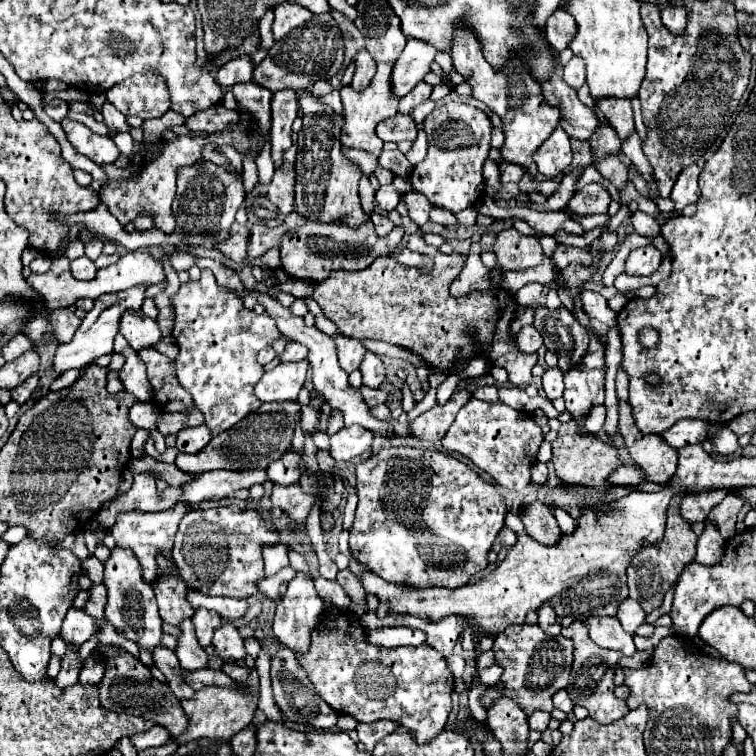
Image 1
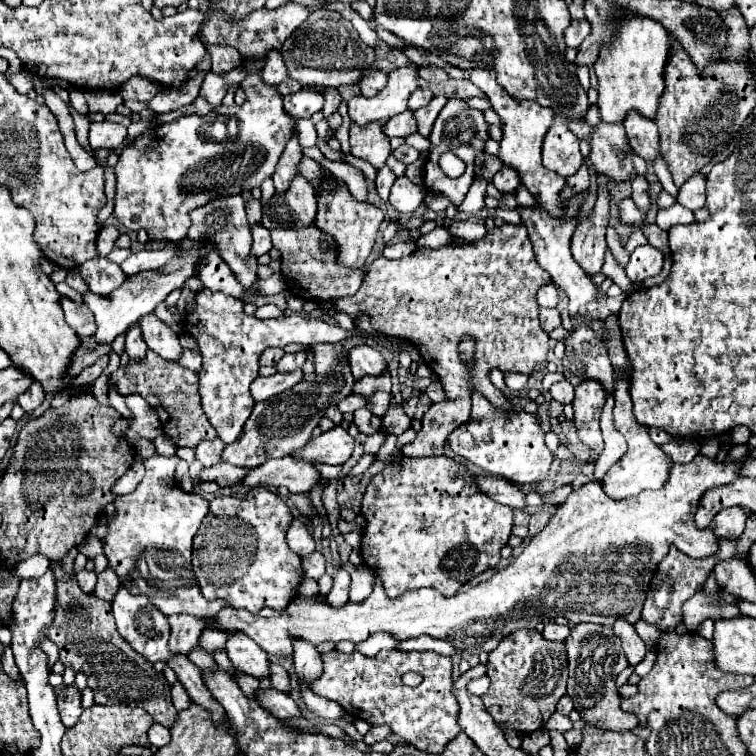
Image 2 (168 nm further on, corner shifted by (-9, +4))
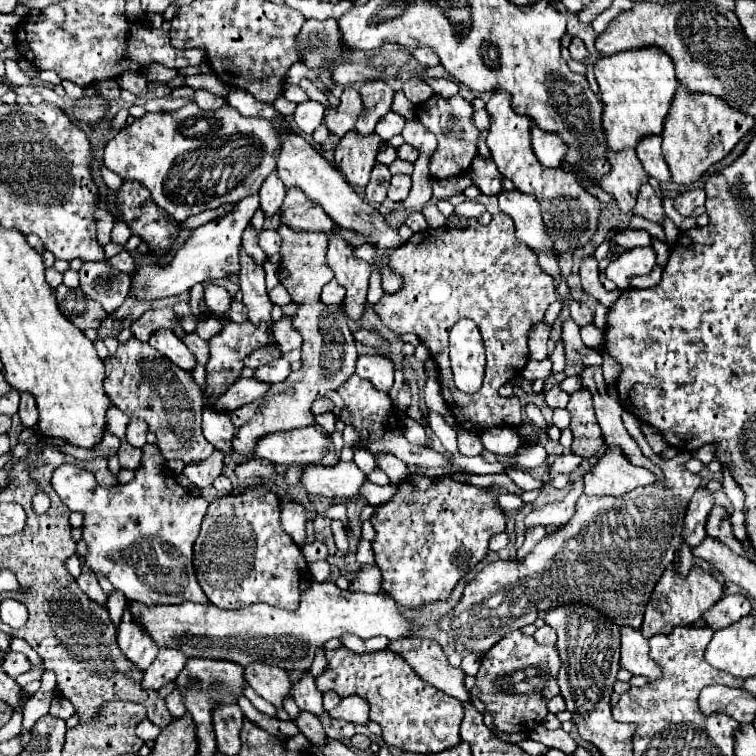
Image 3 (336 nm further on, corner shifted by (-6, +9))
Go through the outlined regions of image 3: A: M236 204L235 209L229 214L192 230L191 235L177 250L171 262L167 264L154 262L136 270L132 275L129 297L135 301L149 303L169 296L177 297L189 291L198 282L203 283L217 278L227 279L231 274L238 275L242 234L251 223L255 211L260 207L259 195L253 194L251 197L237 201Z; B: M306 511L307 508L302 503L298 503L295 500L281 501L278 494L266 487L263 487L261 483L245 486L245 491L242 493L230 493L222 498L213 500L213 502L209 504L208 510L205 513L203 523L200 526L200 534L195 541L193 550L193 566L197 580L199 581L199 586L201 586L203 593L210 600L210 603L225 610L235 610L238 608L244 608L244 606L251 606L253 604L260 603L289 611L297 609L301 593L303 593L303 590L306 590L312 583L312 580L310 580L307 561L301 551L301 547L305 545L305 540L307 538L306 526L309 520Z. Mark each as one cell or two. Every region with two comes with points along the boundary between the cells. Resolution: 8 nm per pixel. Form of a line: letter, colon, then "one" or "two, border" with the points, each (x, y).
A: one
B: two, border (282, 501), (279, 524), (300, 547)

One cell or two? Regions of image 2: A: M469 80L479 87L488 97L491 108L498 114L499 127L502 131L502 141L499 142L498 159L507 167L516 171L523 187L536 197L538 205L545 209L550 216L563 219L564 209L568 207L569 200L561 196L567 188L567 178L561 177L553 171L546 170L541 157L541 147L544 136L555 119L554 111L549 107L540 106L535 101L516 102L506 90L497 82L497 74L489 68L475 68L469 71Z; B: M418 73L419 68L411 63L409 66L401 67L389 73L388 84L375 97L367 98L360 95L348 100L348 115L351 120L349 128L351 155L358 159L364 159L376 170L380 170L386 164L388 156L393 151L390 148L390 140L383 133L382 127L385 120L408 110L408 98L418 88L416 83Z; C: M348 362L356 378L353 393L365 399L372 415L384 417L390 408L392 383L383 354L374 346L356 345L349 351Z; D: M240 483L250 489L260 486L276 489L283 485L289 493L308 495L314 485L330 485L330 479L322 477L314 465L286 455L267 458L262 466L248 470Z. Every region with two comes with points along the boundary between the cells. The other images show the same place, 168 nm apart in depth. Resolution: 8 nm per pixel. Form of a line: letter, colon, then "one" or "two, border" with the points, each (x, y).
A: one
B: two, border (384, 120), (372, 120), (363, 125), (351, 122)
C: two, border (387, 371), (377, 376), (367, 375), (356, 380)
D: one

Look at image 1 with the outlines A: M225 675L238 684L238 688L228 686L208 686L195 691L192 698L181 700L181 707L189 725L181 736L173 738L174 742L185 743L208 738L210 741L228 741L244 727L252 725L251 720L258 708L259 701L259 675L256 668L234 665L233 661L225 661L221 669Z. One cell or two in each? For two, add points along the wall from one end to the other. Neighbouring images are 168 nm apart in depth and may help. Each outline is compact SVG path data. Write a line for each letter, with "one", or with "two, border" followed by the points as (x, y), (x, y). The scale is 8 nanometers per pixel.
A: one

